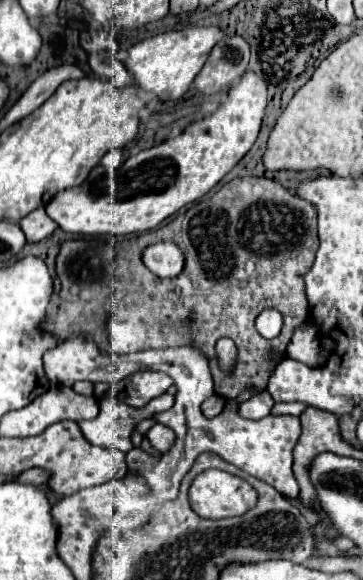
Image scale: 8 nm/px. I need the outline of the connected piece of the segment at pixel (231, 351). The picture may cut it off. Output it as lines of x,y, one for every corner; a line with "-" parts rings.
230,338
218,340
216,358
218,358
218,364
220,364
222,372
226,372
226,374
232,372
234,364
236,364
236,356
238,356
238,348
236,348
236,344

